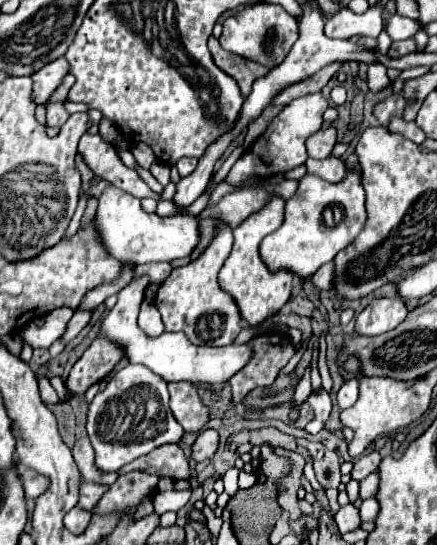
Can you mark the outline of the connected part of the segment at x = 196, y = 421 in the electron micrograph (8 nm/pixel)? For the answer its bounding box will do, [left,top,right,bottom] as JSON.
[168,383,208,432]

